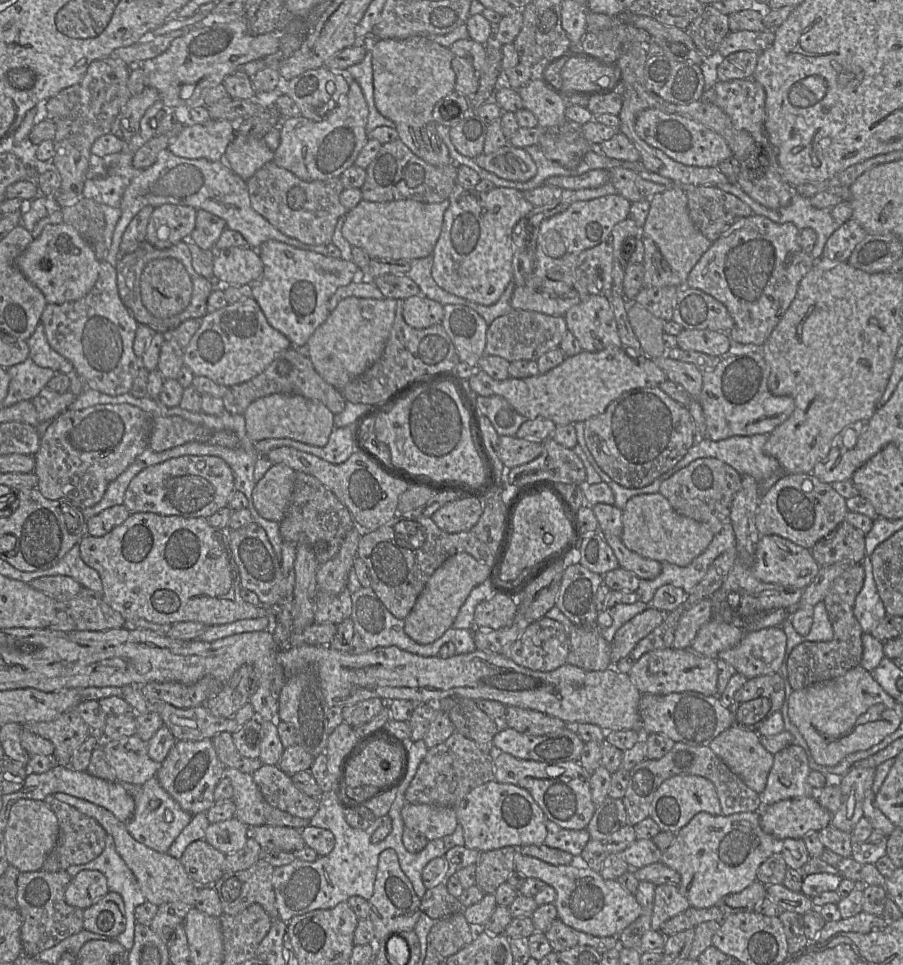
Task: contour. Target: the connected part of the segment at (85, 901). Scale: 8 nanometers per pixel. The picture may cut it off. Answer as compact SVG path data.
M82 870L71 879L65 891L65 902L84 910L108 891L104 874L97 870Z

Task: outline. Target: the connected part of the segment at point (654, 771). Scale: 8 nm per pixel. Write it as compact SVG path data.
M675 742L673 748L660 759L646 758L630 770L628 787L622 798L628 824L634 826L650 816L650 806L656 790L663 781L675 775L696 775L710 780L717 790L722 815L755 812L762 808L759 795L733 773L709 746Z

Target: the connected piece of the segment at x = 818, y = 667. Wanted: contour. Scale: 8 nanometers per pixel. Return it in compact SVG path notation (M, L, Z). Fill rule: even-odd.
M855 564L832 582L823 602L833 627L833 639L828 642L804 641L793 648L787 659L788 681L793 691L836 678L860 665L863 630L854 616L853 608L856 596L863 587L864 577L862 564Z

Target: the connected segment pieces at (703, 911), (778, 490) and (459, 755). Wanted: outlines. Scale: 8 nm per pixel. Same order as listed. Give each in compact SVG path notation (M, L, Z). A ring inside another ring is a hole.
M717 906L708 908L689 907L685 911L667 920L659 929L665 936L671 936L678 932L694 928L706 921L717 921L721 923L725 918L725 913Z
M812 473L784 474L761 496L755 524L761 536L778 535L811 550L818 541L845 521L847 513L846 499L839 495L831 484L821 482ZM805 480L811 482L811 492L802 489Z
M455 731L446 741L428 749L406 790L407 803L455 807L471 790L495 780L493 756L483 753L473 740Z

